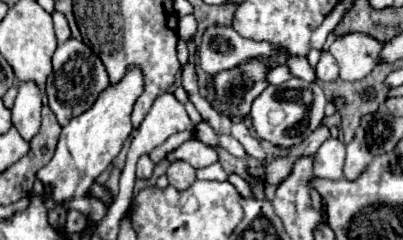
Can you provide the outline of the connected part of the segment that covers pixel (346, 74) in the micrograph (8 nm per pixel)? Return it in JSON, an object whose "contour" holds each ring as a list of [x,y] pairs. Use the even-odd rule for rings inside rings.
{"contour":[[[356,32],[336,38],[330,52],[340,66],[340,78],[352,82],[366,78],[382,62],[380,52],[384,44],[386,42]]]}

